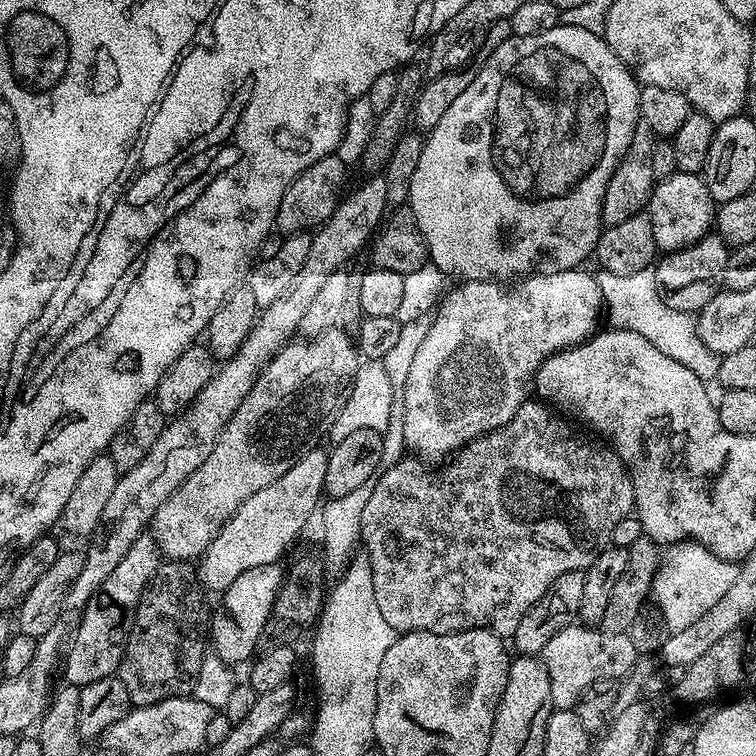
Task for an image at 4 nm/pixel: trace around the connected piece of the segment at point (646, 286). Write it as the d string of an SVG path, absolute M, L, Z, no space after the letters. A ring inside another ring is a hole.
M655 267L638 270L635 274L614 274L603 270L595 273L598 286L602 290L604 299L603 311L606 313L611 327L615 330L626 330L634 334L642 334L650 346L662 350L669 358L674 358L681 366L686 366L693 374L705 382L716 380L720 357L706 342L702 342L696 329L697 317L691 312L670 310L666 302L658 294L658 286L654 282Z

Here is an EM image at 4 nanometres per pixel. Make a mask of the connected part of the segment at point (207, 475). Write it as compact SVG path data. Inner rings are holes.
M340 331L323 332L320 336L313 336L300 342L304 344L290 342L264 367L262 374L254 382L250 394L246 394L242 406L238 406L238 410L234 410L230 422L226 422L226 426L222 430L222 434L218 438L214 450L210 450L210 458L206 458L206 462L202 462L202 466L198 466L198 470L194 470L194 474L190 474L190 478L186 478L186 482L182 482L182 486L178 486L178 490L174 490L174 494L170 494L170 498L166 498L166 502L162 502L162 506L158 506L158 510L154 514L150 525L150 535L155 541L161 557L167 558L169 561L183 560L185 562L192 562L203 556L204 551L210 546L210 542L214 542L218 530L222 530L222 526L238 510L238 506L242 506L242 502L246 502L246 498L250 498L250 494L258 494L258 490L270 486L270 482L274 482L278 478L282 478L282 474L286 474L286 470L290 470L290 466L294 466L294 462L298 462L298 458L319 441L316 439L323 432L325 435L331 429L334 418L342 410L344 399L348 397L348 389L352 386L352 377L356 375L356 371L360 369L362 363L353 339Z

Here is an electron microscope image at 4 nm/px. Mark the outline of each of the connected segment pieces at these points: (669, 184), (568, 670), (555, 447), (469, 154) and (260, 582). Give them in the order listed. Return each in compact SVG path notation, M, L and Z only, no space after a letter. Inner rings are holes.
M677 171L670 178L659 181L652 189L652 197L648 199L647 215L652 218L654 242L661 253L676 252L679 248L689 248L703 236L709 235L714 224L717 205L714 203L710 190L706 186L703 175L694 172Z
M573 622L567 628L558 630L550 642L546 642L540 651L539 659L546 666L546 674L550 674L550 698L553 709L572 708L574 698L582 692L580 680L615 680L627 677L637 667L638 653L634 650L634 642L630 642L627 632L610 634L596 626L585 626Z
M529 398L501 428L479 436L477 440L465 444L441 472L431 472L423 468L421 461L400 460L385 467L377 478L370 499L362 509L360 541L363 555L368 557L370 570L374 578L374 598L378 598L378 610L382 610L382 618L398 634L405 632L429 632L430 634L454 634L469 632L475 628L486 628L501 638L510 638L514 630L518 630L518 622L522 622L522 614L550 590L550 582L561 574L570 574L570 570L584 572L598 558L603 548L609 547L614 534L614 526L622 522L622 518L633 515L636 495L632 489L632 480L628 469L620 461L619 454L607 443L595 444L584 436L579 436L573 425L563 415L557 414L549 405Z
M557 24L554 30L546 30L546 34L534 34L530 38L512 35L502 42L502 46L498 46L498 50L494 50L494 54L490 54L490 58L483 60L477 67L474 82L470 82L470 86L466 86L466 90L454 98L446 114L442 114L438 126L427 133L422 158L418 158L418 170L414 170L414 178L410 178L408 204L424 235L430 263L438 266L445 277L457 276L455 279L460 282L491 279L508 282L513 278L558 274L562 270L580 268L583 260L595 253L596 243L600 241L600 215L606 182L610 182L610 174L614 174L622 154L626 154L634 126L641 120L640 89L641 85L632 75L631 68L616 57L603 36L590 34L590 30Z
M279 563L258 566L254 570L246 570L222 594L224 600L220 609L210 620L210 648L215 656L222 658L222 662L229 666L237 666L245 660L251 661L257 655L256 643L264 632L268 620L273 619L272 607L282 583L282 568Z

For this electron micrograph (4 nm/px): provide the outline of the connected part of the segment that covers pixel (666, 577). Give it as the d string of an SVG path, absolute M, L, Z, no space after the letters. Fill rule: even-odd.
M681 542L675 546L663 549L660 569L652 583L651 599L656 600L655 607L658 615L664 621L664 627L668 632L677 632L690 622L702 618L726 590L730 590L734 568L727 560L719 560L710 550L706 550L701 544Z

